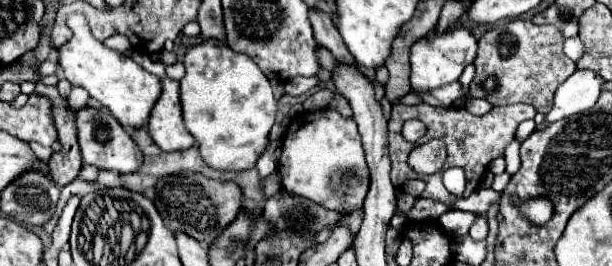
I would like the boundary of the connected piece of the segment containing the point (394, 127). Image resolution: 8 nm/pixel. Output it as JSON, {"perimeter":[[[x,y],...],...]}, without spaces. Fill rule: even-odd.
{"perimeter":[[[397,104],[393,106],[393,112],[391,112],[391,120],[389,120],[389,158],[391,161],[390,178],[395,187],[399,187],[403,179],[405,179],[406,173],[412,173],[412,169],[409,167],[407,156],[409,152],[419,146],[419,144],[425,144],[433,138],[439,138],[445,142],[445,148],[447,148],[447,160],[445,160],[445,166],[443,168],[463,168],[465,174],[467,174],[467,188],[463,192],[463,196],[469,196],[471,192],[475,192],[481,184],[481,178],[483,174],[487,172],[487,166],[491,160],[495,160],[497,156],[503,156],[503,148],[507,146],[507,140],[511,140],[511,136],[515,136],[515,130],[519,126],[519,122],[523,120],[529,120],[529,118],[535,118],[535,108],[527,106],[527,104],[515,104],[515,106],[495,106],[489,114],[485,116],[473,116],[469,114],[465,108],[431,108],[429,104],[419,104],[419,106],[403,106],[403,104]],[[409,118],[419,118],[425,126],[427,126],[427,134],[411,144],[411,142],[405,142],[405,138],[401,136],[401,124]]]}

